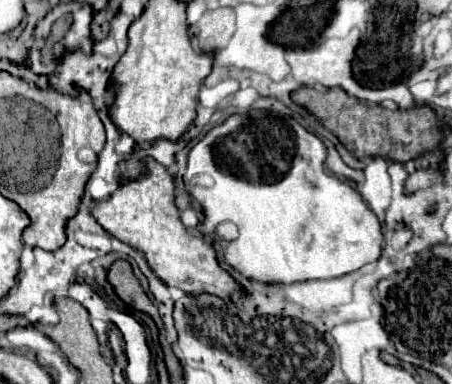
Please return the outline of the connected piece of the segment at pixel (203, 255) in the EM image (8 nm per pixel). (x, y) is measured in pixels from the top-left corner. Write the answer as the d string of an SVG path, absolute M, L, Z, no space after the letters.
M145 157L143 163L145 171L137 179L121 183L109 199L97 201L91 215L107 233L141 251L155 275L167 285L179 287L185 293L213 293L219 297L231 295L231 291L237 289L237 283L219 267L213 245L193 237L179 221L173 195L175 185L167 169L151 157Z

